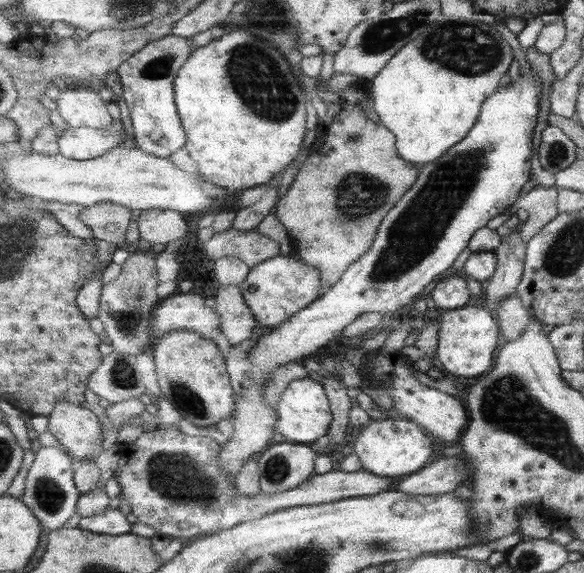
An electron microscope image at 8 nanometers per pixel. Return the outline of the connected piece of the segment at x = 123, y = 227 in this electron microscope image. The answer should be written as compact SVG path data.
M98 203L82 211L82 220L92 227L96 239L126 246L132 209L124 204Z

